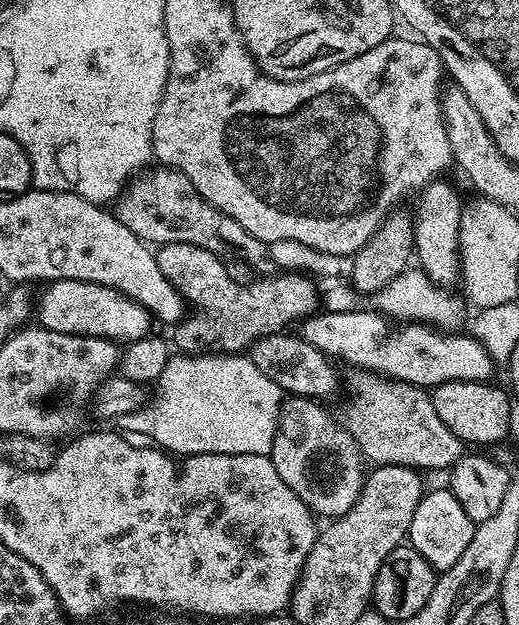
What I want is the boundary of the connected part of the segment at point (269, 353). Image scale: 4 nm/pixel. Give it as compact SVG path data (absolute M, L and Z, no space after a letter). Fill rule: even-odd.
M275 333L262 338L249 348L248 358L265 373L271 381L280 385L283 393L290 397L301 397L315 401L326 401L326 398L340 387L340 375L334 372L330 356L324 354L316 345L308 345L299 334Z

